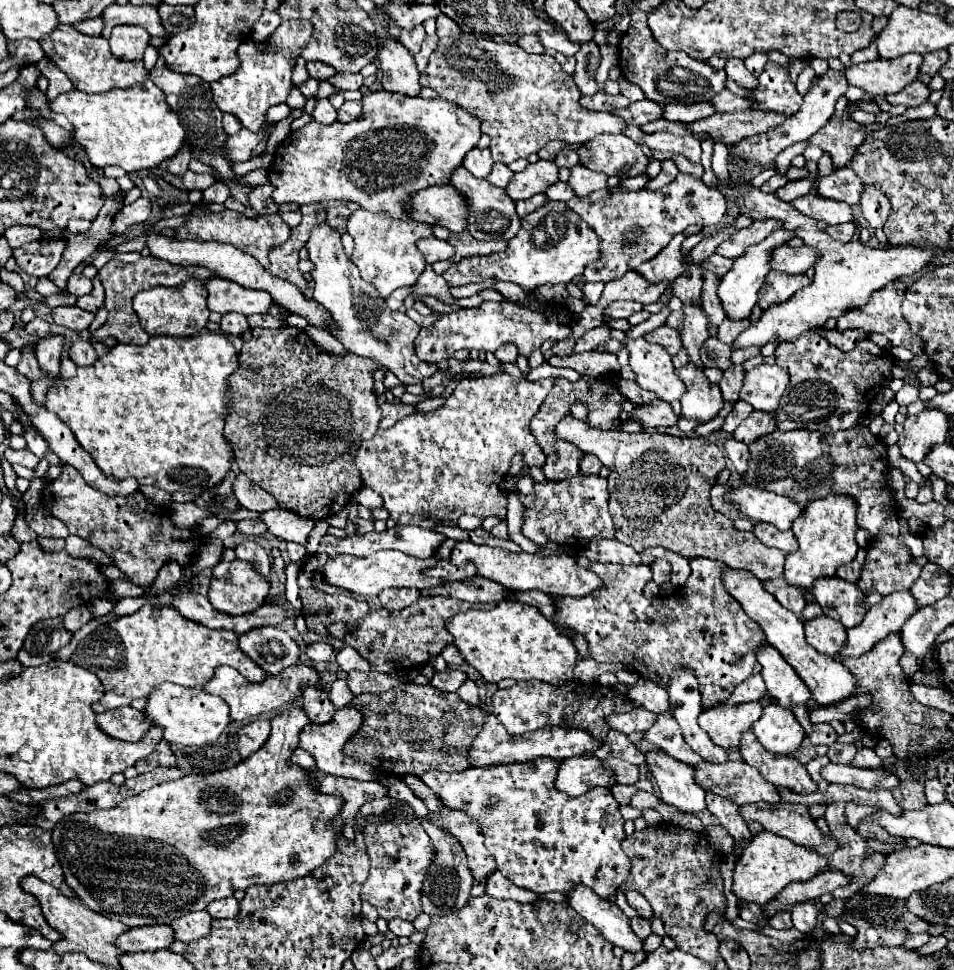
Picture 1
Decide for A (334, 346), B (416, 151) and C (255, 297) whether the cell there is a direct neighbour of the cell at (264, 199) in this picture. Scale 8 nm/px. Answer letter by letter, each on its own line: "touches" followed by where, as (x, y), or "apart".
A: apart
B: touches (273, 192)
C: apart

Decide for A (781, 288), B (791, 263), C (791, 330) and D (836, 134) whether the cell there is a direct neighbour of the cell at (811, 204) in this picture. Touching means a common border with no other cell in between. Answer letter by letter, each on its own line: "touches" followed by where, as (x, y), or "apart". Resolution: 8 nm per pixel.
A: apart
B: apart
C: touches (801, 212)
D: apart

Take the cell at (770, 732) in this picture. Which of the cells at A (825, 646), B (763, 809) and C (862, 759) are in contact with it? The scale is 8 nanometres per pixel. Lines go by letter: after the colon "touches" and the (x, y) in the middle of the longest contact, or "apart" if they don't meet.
A: apart
B: apart
C: apart

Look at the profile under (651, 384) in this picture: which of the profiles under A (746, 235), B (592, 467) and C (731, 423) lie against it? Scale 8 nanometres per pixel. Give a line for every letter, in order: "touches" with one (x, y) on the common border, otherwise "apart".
A: apart
B: apart
C: apart

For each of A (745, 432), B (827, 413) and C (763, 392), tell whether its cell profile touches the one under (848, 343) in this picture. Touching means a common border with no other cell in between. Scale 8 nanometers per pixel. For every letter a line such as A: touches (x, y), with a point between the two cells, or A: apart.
A: apart
B: touches (835, 345)
C: apart

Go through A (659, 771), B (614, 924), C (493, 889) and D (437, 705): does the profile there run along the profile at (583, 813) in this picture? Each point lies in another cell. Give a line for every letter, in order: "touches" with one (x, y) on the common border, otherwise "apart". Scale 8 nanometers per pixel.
A: apart
B: touches (591, 889)
C: touches (517, 885)
D: touches (445, 771)

